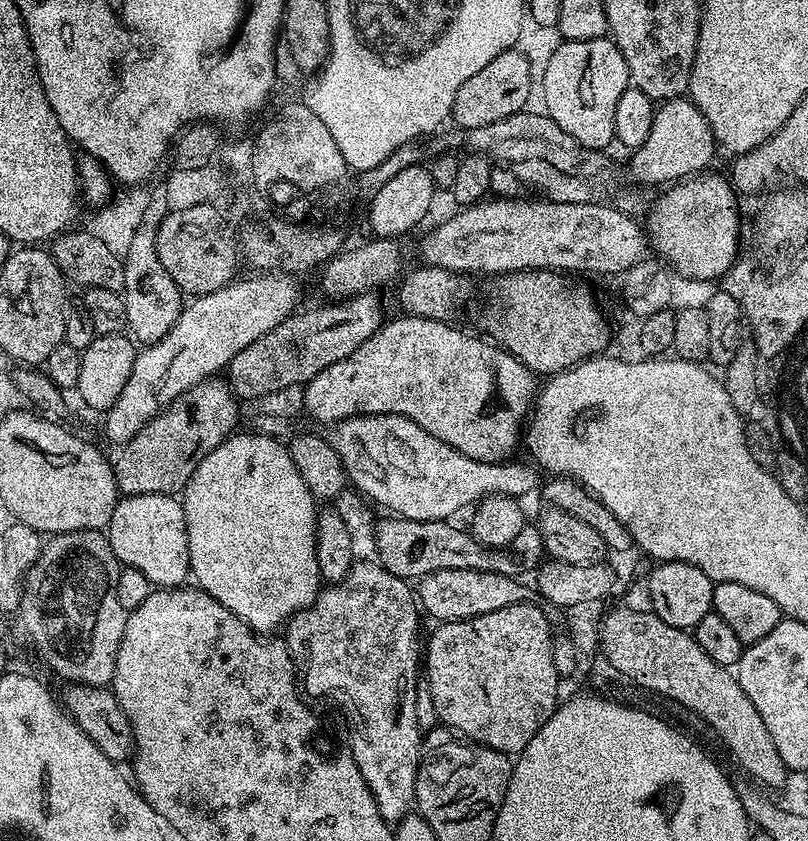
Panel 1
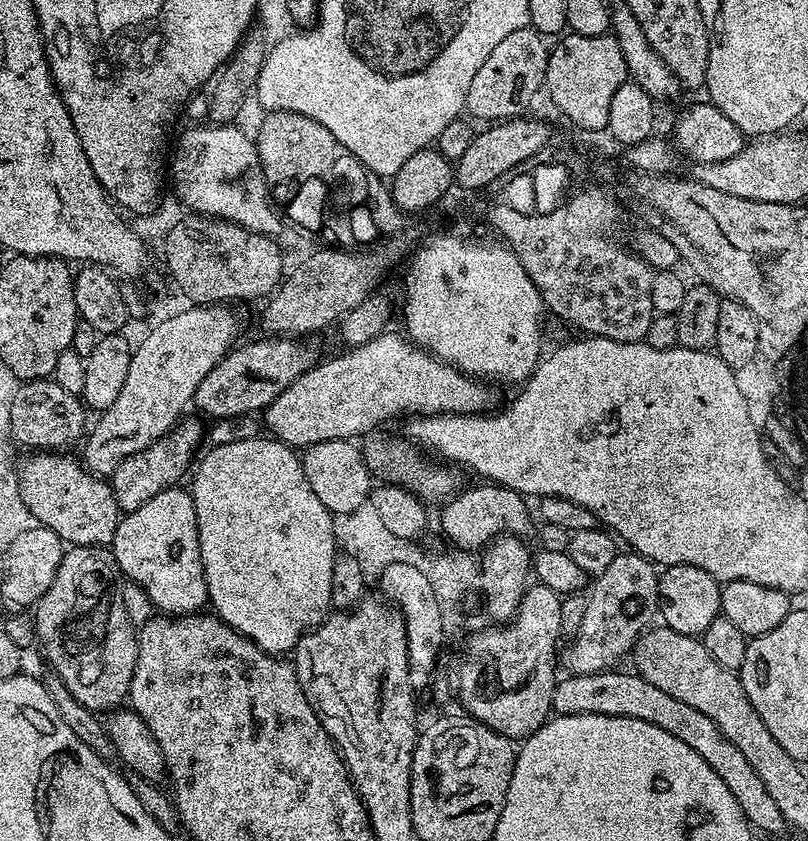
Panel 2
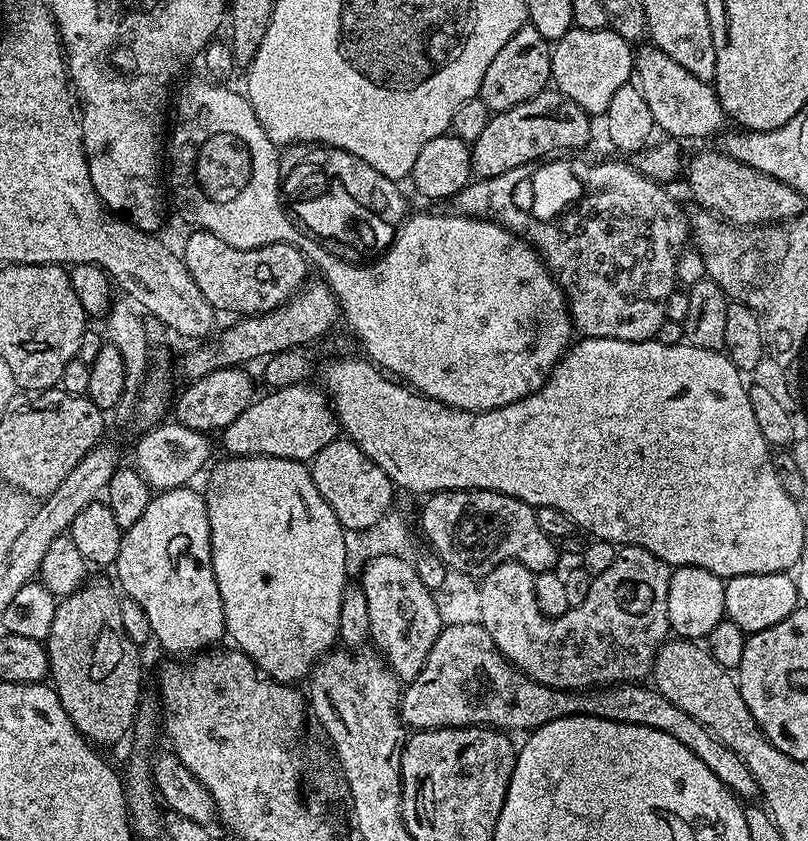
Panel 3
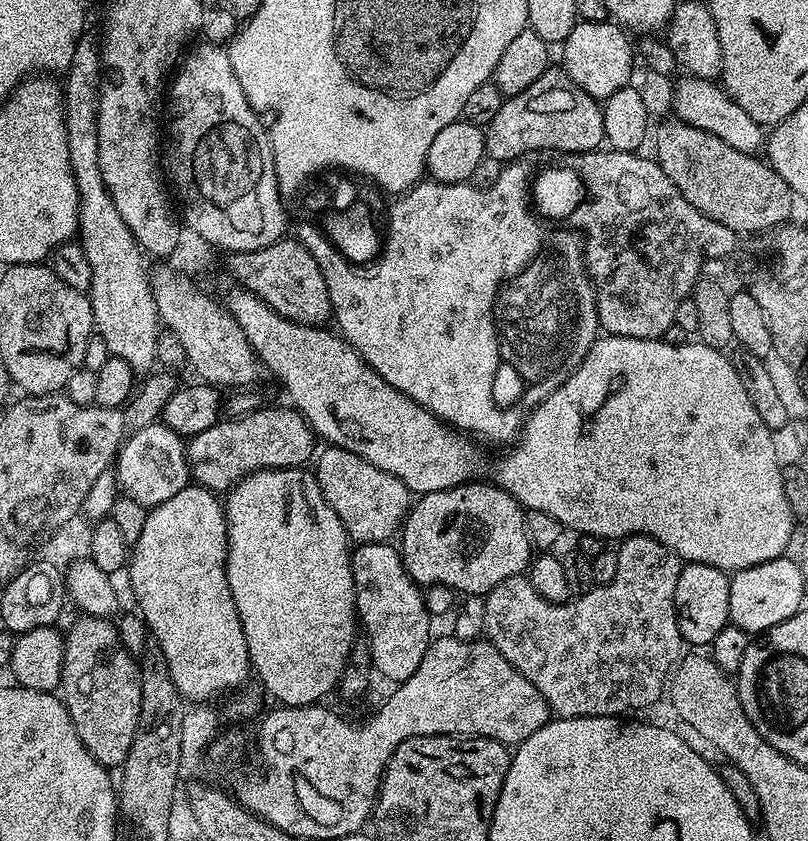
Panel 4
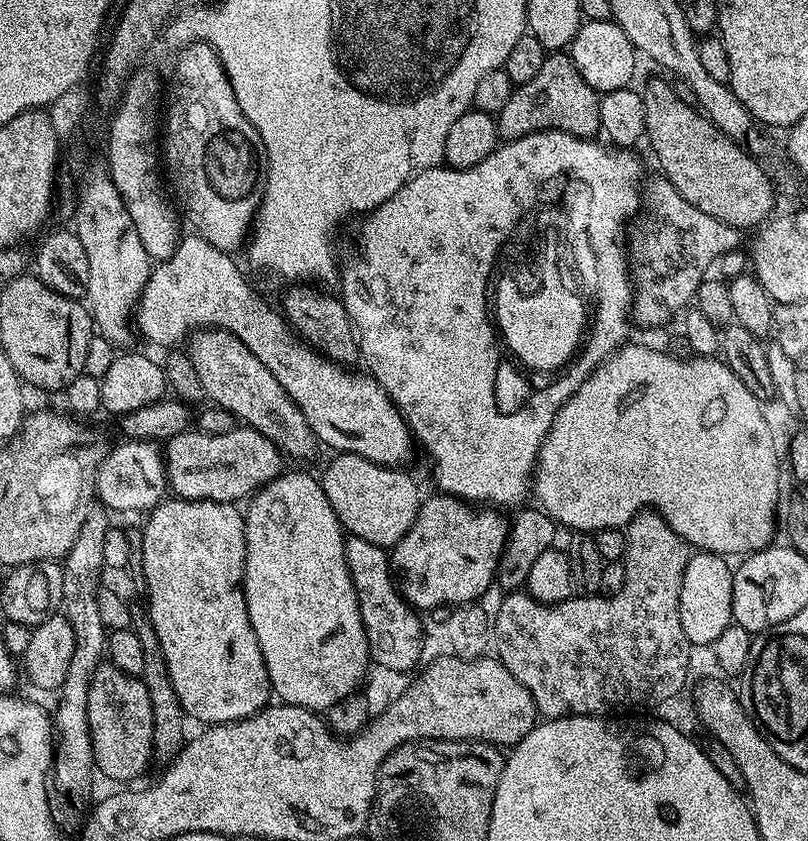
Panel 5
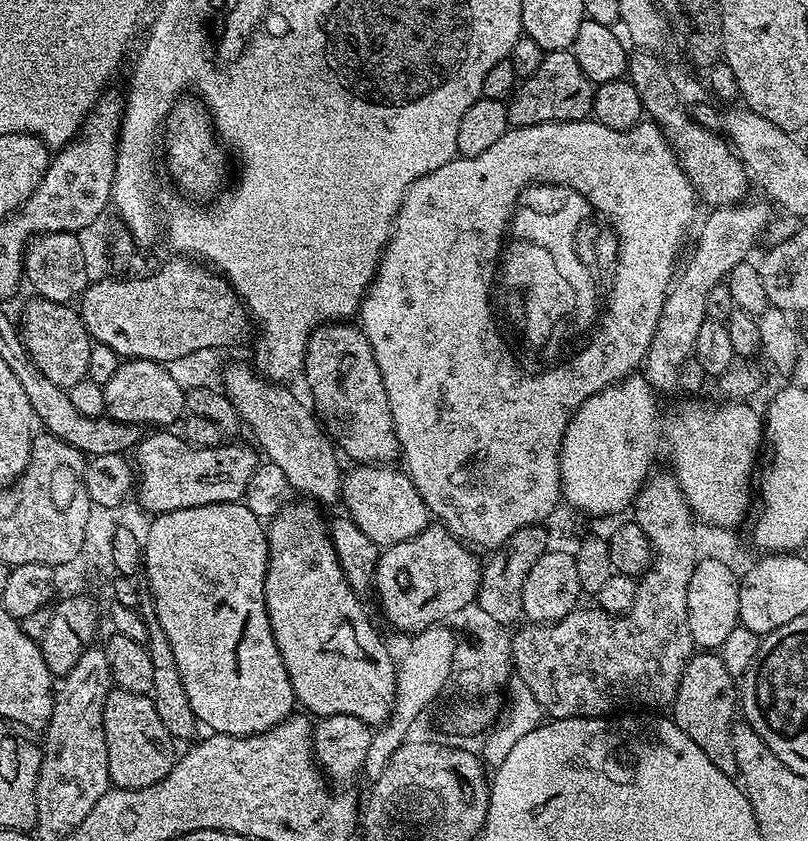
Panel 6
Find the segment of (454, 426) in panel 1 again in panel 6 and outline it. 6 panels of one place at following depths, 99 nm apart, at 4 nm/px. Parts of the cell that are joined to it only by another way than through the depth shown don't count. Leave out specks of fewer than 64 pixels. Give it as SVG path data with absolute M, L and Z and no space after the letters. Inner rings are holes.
M152 430L134 449L134 472L138 477L140 504L151 514L173 512L207 504L239 501L247 480L258 465L257 453L244 444L221 442L214 448L195 448L172 430Z

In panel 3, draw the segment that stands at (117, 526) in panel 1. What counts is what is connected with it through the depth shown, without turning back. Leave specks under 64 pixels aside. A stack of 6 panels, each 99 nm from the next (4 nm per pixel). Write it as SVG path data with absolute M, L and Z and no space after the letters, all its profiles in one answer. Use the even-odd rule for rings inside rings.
M192 486L157 491L142 510L142 518L134 526L123 529L118 558L114 565L119 591L127 599L142 606L150 621L155 643L160 643L176 658L191 658L211 649L225 639L222 594L218 594L218 582L214 578L212 547L210 546L210 518L203 495Z

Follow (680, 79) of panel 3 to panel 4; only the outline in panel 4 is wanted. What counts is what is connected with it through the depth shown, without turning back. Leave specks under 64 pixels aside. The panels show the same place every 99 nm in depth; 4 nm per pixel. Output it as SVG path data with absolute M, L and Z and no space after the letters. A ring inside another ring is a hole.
M685 77L684 81L673 87L671 109L677 119L718 136L739 152L759 155L765 147L766 134L763 125L754 122L754 118L715 81Z

